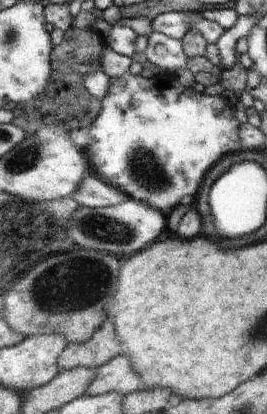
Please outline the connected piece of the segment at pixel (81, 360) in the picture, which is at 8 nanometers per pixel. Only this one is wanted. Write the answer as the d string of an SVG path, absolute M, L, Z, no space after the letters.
M106 323L89 340L69 343L59 357L59 367L60 370L81 366L98 369L120 353L114 325Z

